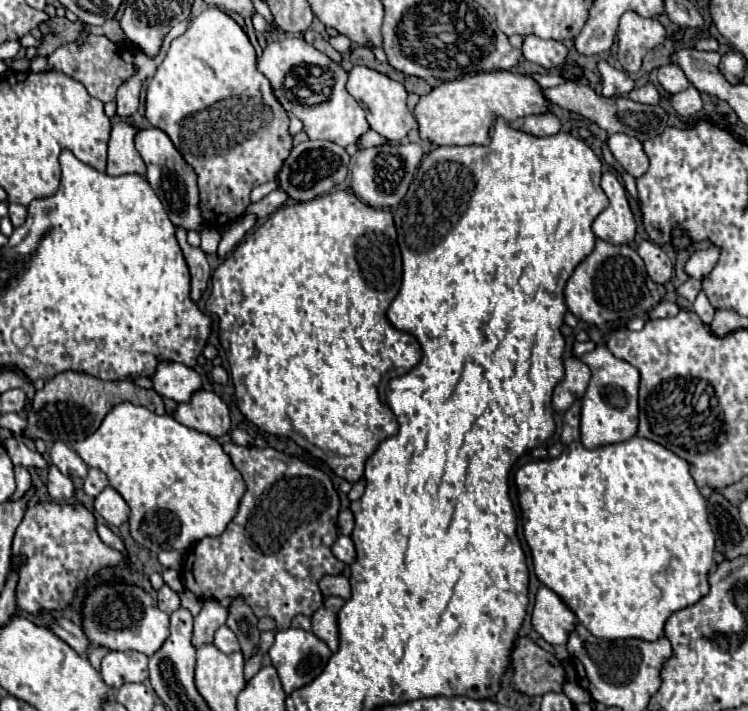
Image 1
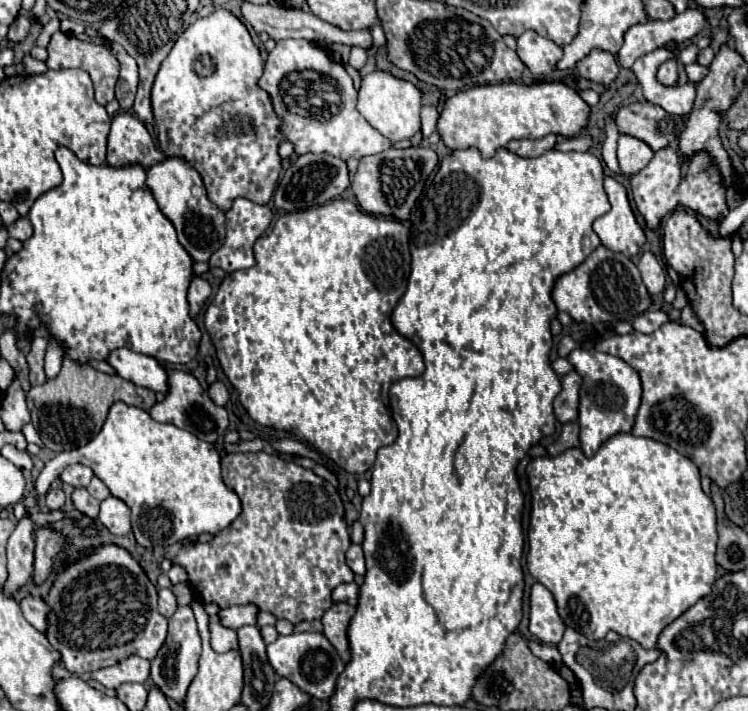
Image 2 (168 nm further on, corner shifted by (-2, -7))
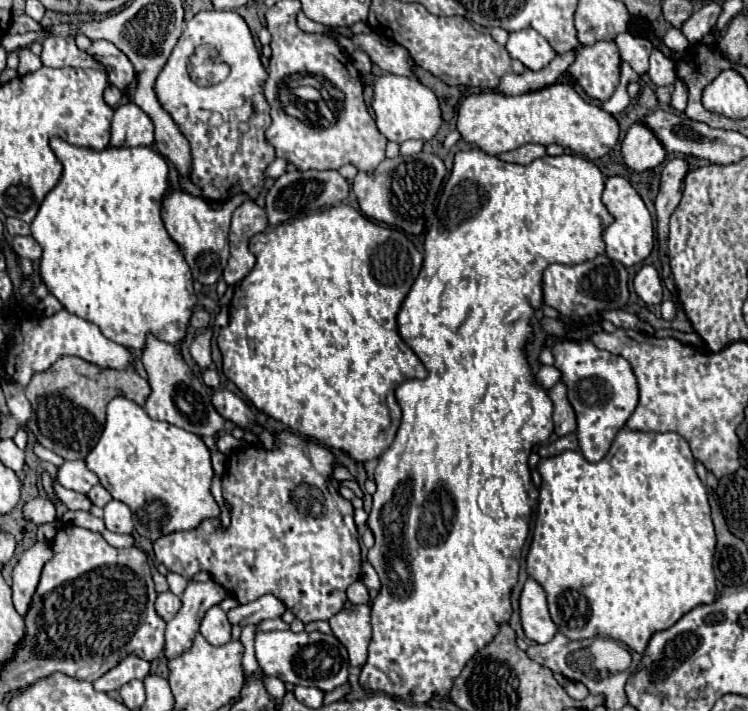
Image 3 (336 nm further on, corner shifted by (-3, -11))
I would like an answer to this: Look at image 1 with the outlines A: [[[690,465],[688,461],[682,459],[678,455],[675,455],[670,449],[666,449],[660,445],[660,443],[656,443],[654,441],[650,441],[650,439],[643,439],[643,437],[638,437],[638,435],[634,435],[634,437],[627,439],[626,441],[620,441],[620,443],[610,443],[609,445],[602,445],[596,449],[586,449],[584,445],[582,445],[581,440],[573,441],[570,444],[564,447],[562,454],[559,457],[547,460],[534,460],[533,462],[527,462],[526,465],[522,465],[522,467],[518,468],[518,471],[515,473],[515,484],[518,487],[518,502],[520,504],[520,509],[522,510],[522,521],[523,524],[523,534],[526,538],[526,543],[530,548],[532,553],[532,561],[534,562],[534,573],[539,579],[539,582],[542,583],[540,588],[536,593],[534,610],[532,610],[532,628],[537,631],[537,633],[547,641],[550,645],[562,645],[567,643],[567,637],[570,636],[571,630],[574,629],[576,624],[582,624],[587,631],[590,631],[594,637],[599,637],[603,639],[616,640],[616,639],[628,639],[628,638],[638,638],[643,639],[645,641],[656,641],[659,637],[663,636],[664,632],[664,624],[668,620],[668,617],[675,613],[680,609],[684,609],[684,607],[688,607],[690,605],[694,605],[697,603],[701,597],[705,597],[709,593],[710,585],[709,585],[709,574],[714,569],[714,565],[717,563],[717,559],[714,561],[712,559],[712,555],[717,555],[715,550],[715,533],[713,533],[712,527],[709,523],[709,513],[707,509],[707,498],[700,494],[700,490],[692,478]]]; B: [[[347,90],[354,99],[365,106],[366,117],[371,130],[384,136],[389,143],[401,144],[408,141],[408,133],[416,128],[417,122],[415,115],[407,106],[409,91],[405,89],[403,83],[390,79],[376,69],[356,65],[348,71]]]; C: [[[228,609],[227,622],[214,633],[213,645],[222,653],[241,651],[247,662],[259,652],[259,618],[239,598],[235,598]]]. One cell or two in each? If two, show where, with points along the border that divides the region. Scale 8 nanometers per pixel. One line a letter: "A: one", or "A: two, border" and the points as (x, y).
A: two, border (542, 585), (547, 586), (563, 602), (573, 614), (577, 623)
B: one
C: two, border (224, 624), (235, 635), (241, 650)

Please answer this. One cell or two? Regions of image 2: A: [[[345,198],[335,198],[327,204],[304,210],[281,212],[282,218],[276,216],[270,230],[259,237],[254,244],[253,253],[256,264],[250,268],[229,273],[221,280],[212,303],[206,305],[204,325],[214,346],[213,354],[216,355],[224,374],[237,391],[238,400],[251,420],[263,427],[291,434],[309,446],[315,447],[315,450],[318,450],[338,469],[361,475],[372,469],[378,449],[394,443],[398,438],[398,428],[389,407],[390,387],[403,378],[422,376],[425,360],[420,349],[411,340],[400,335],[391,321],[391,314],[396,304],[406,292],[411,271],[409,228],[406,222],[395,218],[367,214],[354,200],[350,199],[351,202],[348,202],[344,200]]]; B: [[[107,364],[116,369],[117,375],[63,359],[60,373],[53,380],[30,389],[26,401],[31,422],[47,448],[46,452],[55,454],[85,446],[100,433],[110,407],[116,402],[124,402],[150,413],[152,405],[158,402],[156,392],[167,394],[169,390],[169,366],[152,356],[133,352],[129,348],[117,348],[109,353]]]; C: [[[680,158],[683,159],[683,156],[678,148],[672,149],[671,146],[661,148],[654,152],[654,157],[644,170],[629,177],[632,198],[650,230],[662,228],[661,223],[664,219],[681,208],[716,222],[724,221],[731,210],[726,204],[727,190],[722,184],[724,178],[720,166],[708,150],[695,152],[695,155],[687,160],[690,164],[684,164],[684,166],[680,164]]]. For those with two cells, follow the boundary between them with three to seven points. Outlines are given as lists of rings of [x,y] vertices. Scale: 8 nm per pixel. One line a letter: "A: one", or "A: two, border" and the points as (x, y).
A: one
B: two, border (116, 375), (131, 381), (135, 385), (147, 387), (155, 393)
C: one

